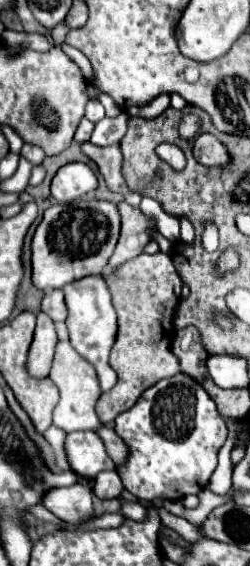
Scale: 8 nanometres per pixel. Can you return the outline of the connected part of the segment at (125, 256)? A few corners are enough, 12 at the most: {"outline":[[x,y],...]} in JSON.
{"outline":[[119,202],[121,234],[103,280],[119,318],[111,424],[179,372],[171,318],[183,288],[141,210]]}

